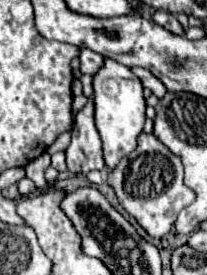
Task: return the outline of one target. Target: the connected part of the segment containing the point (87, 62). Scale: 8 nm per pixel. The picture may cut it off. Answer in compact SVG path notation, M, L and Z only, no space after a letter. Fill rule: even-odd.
M80 49L80 71L94 75L98 73L98 69L104 65L104 57L90 51L90 49Z

